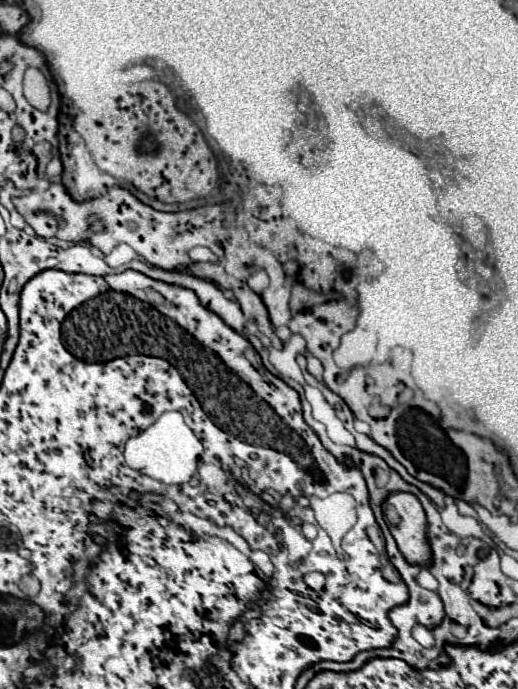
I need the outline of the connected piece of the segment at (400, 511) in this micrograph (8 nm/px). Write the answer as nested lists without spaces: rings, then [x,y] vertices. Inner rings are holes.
[[[408,492],[390,494],[384,502],[384,518],[388,528],[398,544],[398,550],[406,558],[408,564],[416,564],[420,568],[432,566],[432,552],[428,544],[428,524],[424,508],[418,498]]]

